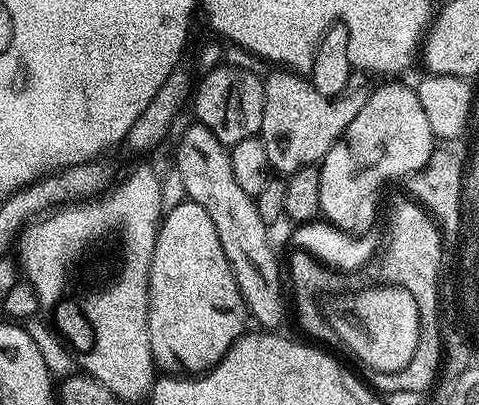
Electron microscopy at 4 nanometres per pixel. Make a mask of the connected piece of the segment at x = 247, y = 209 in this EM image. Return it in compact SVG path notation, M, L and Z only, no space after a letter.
M193 125L182 135L178 143L178 175L182 178L182 187L186 190L185 198L189 202L200 205L208 217L212 217L212 225L216 225L216 237L220 237L220 245L230 262L232 273L236 277L236 285L246 302L246 309L251 320L259 323L262 329L278 329L282 318L288 311L288 299L282 296L284 291L284 271L278 268L278 259L266 240L266 223L258 212L255 196L244 193L232 173L232 161L225 143L221 143L207 127Z

